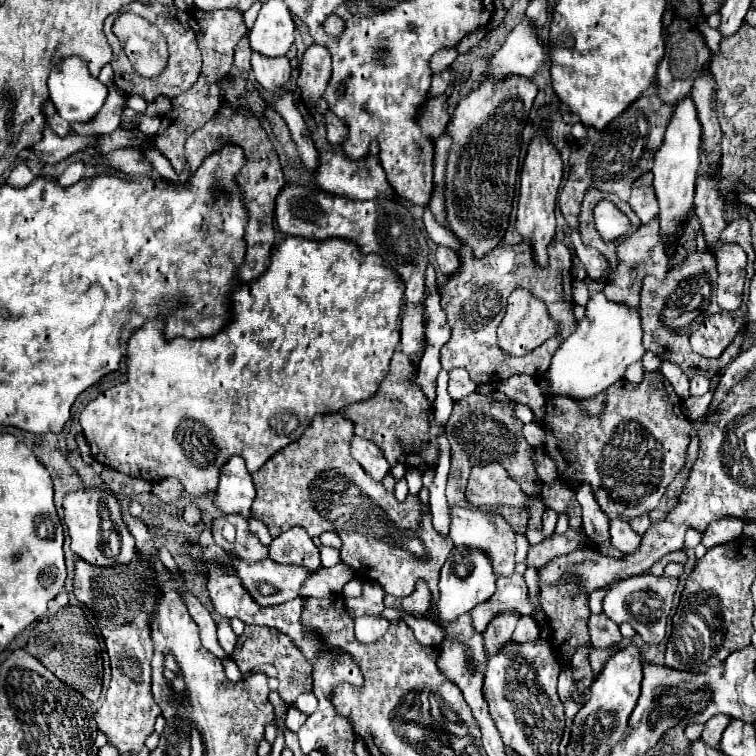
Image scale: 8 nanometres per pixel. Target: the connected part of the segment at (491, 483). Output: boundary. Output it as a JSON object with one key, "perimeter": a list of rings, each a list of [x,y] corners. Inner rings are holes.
{"perimeter":[[[498,462],[476,464],[470,472],[466,486],[468,504],[480,506],[518,506],[528,510],[528,528],[542,528],[542,514],[546,510],[542,498],[528,496],[522,492],[520,484],[506,476],[506,470]]]}

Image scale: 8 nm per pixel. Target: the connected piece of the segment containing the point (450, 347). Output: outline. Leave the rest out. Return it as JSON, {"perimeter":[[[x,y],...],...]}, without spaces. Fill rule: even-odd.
{"perimeter":[[[528,242],[520,244],[500,244],[494,248],[494,252],[486,254],[482,260],[474,258],[470,248],[462,244],[460,254],[460,272],[450,276],[450,280],[444,286],[442,294],[442,310],[448,316],[448,324],[452,328],[450,340],[440,350],[440,362],[444,370],[452,370],[456,366],[462,366],[468,370],[470,378],[476,384],[488,384],[496,380],[510,378],[514,374],[530,374],[538,376],[544,374],[550,365],[560,340],[565,340],[576,328],[576,320],[572,316],[572,246],[564,246],[562,242],[552,242],[548,246],[548,266],[540,266],[534,260],[534,250]],[[514,288],[526,288],[534,296],[542,298],[542,302],[548,306],[548,314],[560,324],[560,334],[556,338],[550,338],[542,344],[542,352],[533,350],[523,357],[514,358],[500,350],[496,342],[496,328],[504,316],[506,310],[506,298]]]}

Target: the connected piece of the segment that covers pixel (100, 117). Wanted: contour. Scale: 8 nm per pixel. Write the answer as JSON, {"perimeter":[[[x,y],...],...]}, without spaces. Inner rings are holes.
{"perimeter":[[[106,96],[100,112],[86,124],[72,124],[72,132],[80,136],[102,136],[112,134],[120,126],[120,114],[124,110],[126,96]]]}

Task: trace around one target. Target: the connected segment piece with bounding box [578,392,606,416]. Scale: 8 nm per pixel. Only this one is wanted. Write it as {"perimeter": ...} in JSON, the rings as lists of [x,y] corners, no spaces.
{"perimeter":[[[600,392],[598,396],[592,396],[592,398],[586,398],[586,400],[578,400],[578,402],[590,416],[600,416],[600,412],[604,408],[604,402],[606,402],[606,394]]]}

